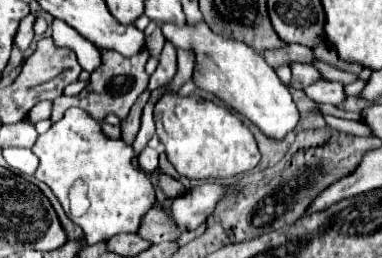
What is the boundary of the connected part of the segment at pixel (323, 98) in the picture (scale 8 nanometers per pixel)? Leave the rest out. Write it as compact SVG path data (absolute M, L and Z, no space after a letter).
M316 81L312 83L308 89L304 89L304 93L316 101L316 103L330 103L330 105L340 105L342 101L346 101L346 93L344 93L344 85L338 81Z

